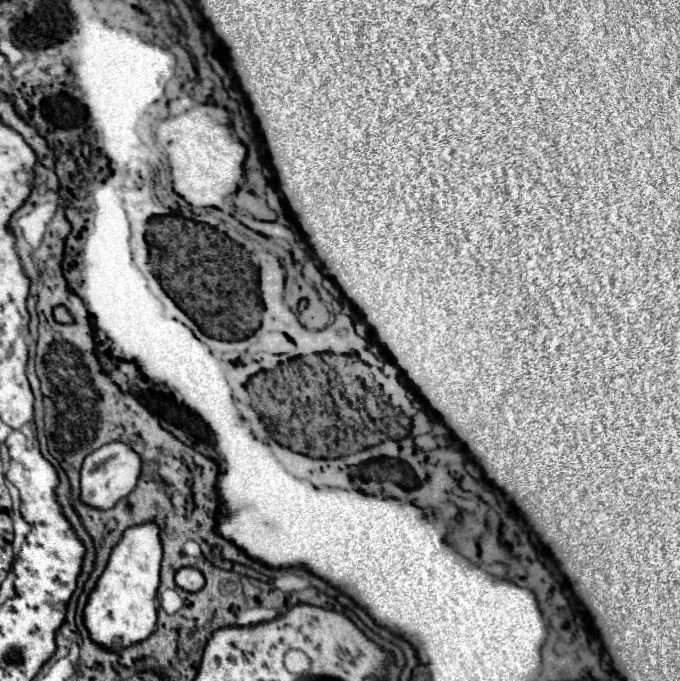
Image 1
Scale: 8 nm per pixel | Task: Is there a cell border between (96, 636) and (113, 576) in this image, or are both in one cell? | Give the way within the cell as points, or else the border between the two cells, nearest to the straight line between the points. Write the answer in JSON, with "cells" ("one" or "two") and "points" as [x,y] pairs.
{"cells":"one","points":[[113,628],[122,611]]}

